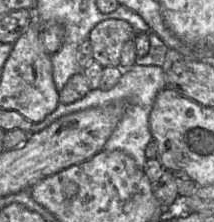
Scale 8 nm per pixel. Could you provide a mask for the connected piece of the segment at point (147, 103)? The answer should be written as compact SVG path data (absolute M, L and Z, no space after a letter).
M135 64L129 69L123 70L123 75L118 84L108 91L100 89L90 90L82 99L72 104L59 104L58 107L50 113L38 125L32 125L31 133L37 133L54 121L65 115L75 113L90 108L103 107L112 103L121 102L124 112L121 120L117 124L111 136L104 145L104 150L119 150L133 158L140 169L144 169L147 162L145 150L149 142L153 139L149 126L149 115L152 110L157 94L165 88L165 73L162 67L153 65Z

